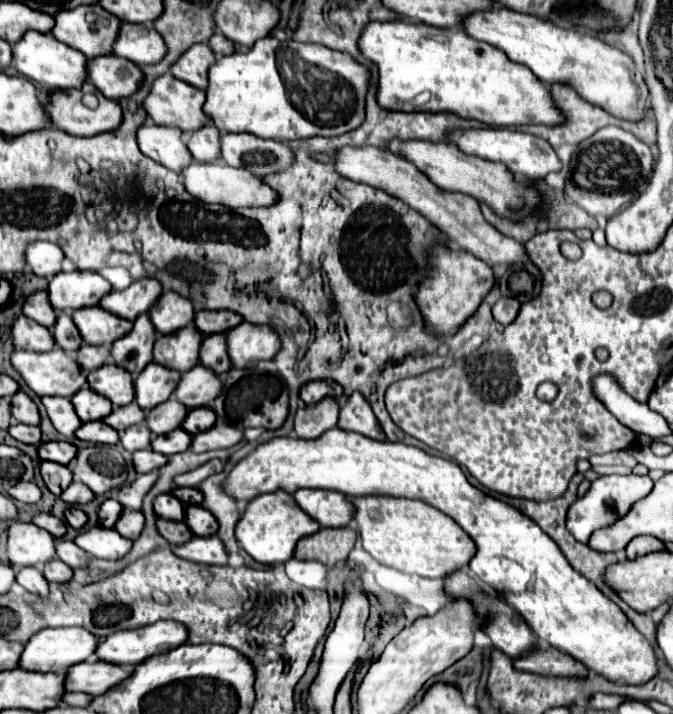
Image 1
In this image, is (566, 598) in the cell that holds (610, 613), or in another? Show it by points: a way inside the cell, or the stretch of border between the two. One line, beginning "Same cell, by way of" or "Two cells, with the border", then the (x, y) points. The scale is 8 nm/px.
Same cell, by way of (603, 608), (588, 606)

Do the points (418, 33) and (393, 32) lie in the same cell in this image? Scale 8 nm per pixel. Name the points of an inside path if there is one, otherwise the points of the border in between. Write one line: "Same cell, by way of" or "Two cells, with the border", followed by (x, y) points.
Same cell, by way of (405, 31)

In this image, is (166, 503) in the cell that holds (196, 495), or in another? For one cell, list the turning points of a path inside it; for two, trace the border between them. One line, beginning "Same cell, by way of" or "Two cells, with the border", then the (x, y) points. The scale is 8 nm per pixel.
Two cells, with the border (171, 493), (181, 503), (184, 503), (185, 505)

